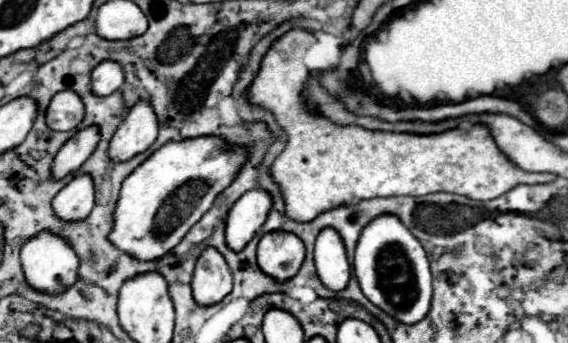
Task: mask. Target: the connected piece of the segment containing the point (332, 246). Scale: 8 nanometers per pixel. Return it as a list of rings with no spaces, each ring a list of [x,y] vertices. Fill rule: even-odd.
[[[324,227],[316,239],[314,247],[314,263],[320,281],[332,289],[340,291],[350,281],[350,263],[346,257],[346,249],[342,237],[336,229]]]

